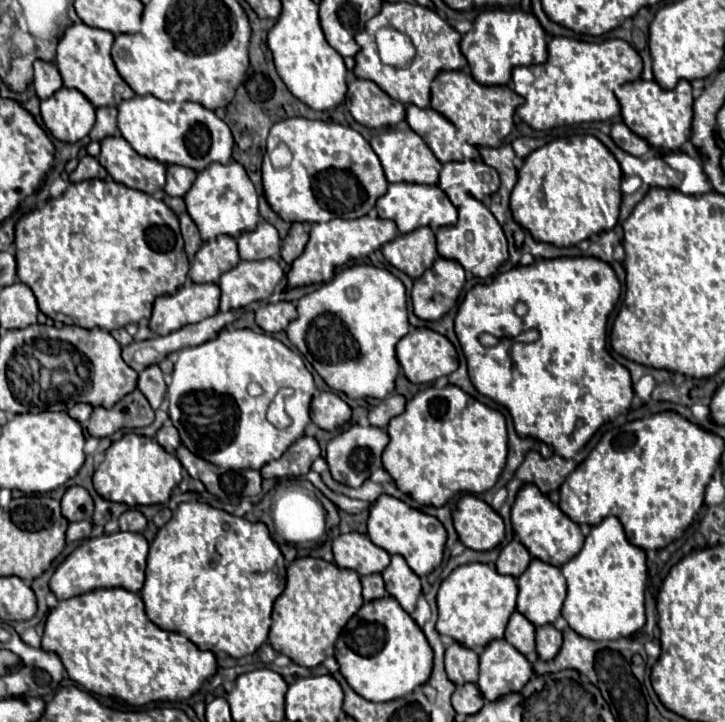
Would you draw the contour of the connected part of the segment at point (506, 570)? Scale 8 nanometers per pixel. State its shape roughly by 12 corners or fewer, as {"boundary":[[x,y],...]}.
{"boundary":[[520,540],[500,550],[496,570],[518,578],[532,556]]}

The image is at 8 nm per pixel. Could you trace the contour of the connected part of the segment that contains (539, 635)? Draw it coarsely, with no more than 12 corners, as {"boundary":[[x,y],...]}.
{"boundary":[[548,626],[536,628],[540,660],[552,660],[562,646],[562,632]]}

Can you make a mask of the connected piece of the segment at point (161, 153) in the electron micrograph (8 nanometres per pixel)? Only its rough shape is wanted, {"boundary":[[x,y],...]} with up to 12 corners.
{"boundary":[[196,102],[118,104],[128,144],[162,164],[232,160],[224,120]]}

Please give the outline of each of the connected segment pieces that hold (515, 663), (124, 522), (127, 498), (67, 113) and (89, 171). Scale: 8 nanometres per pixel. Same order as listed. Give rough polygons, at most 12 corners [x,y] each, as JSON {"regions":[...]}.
{"regions":[[[510,642],[480,654],[478,688],[488,700],[522,690],[532,664]],[[140,510],[120,516],[120,530],[142,532],[146,518]],[[124,434],[94,472],[96,492],[166,504],[182,466],[154,438]],[[60,88],[40,114],[54,138],[76,142],[94,126],[94,106]],[[86,154],[80,158],[70,182],[106,178],[100,162]]]}

